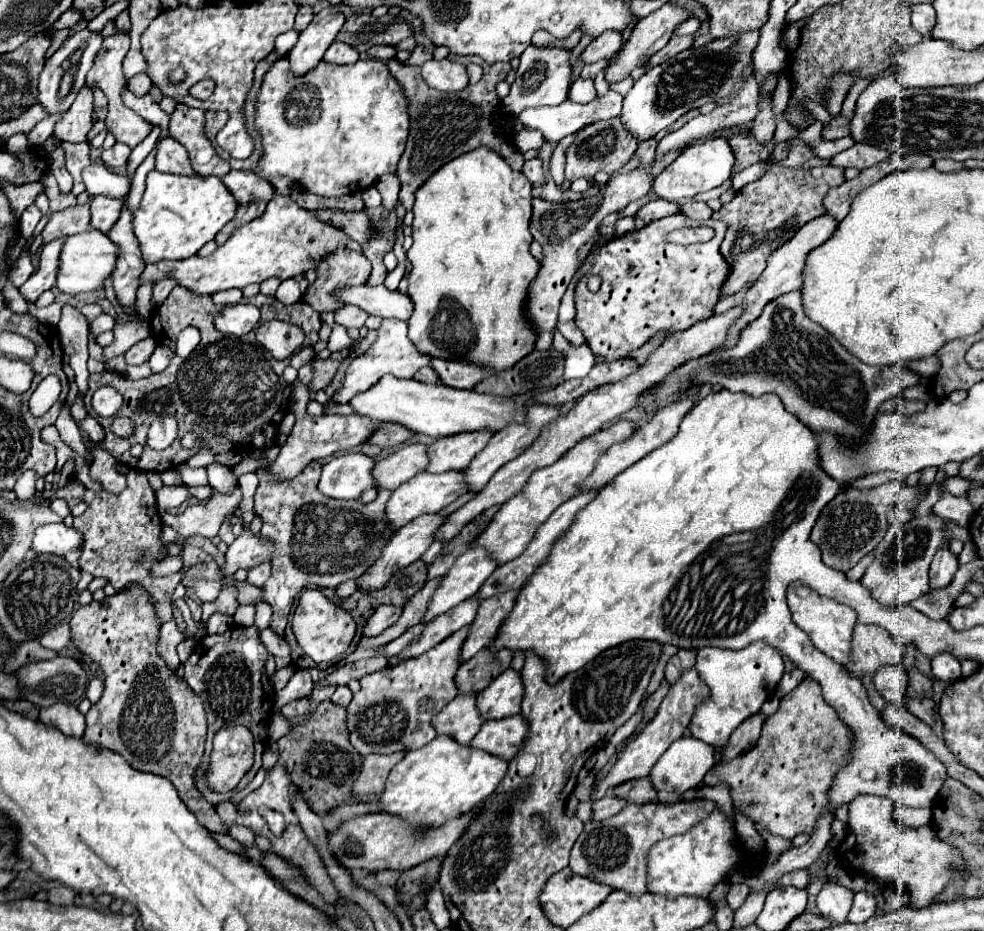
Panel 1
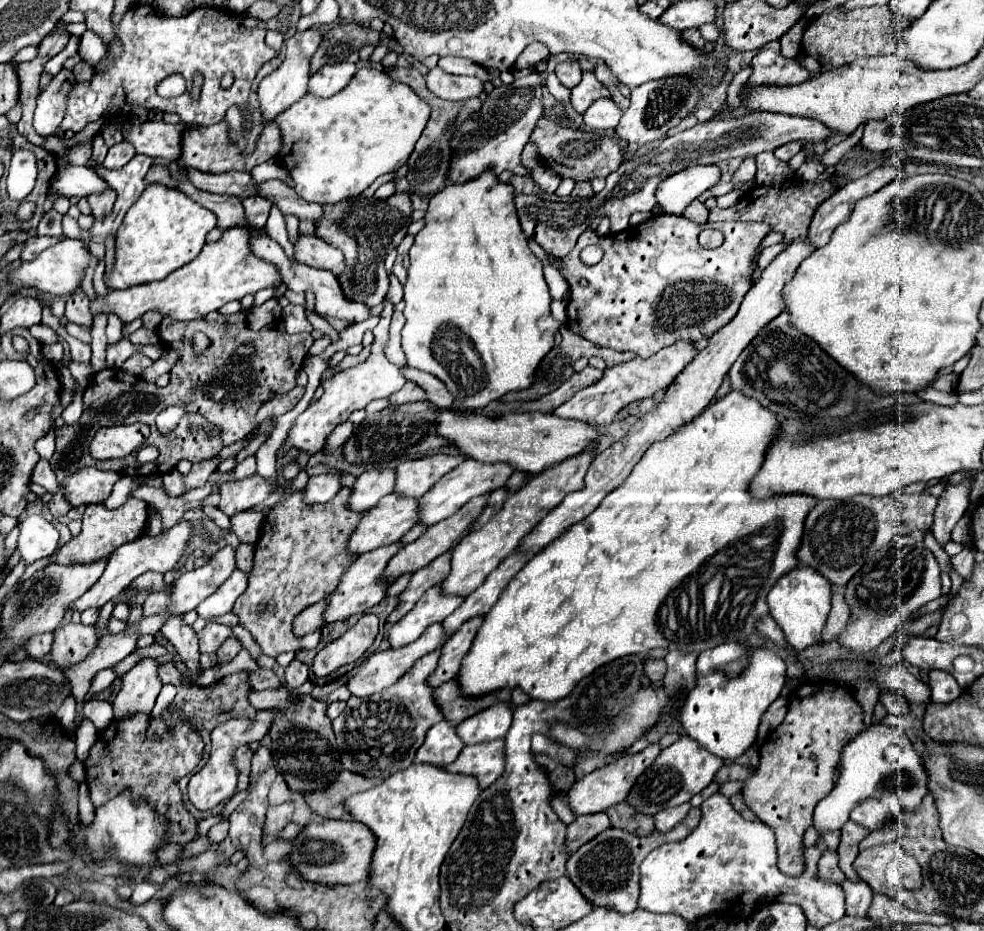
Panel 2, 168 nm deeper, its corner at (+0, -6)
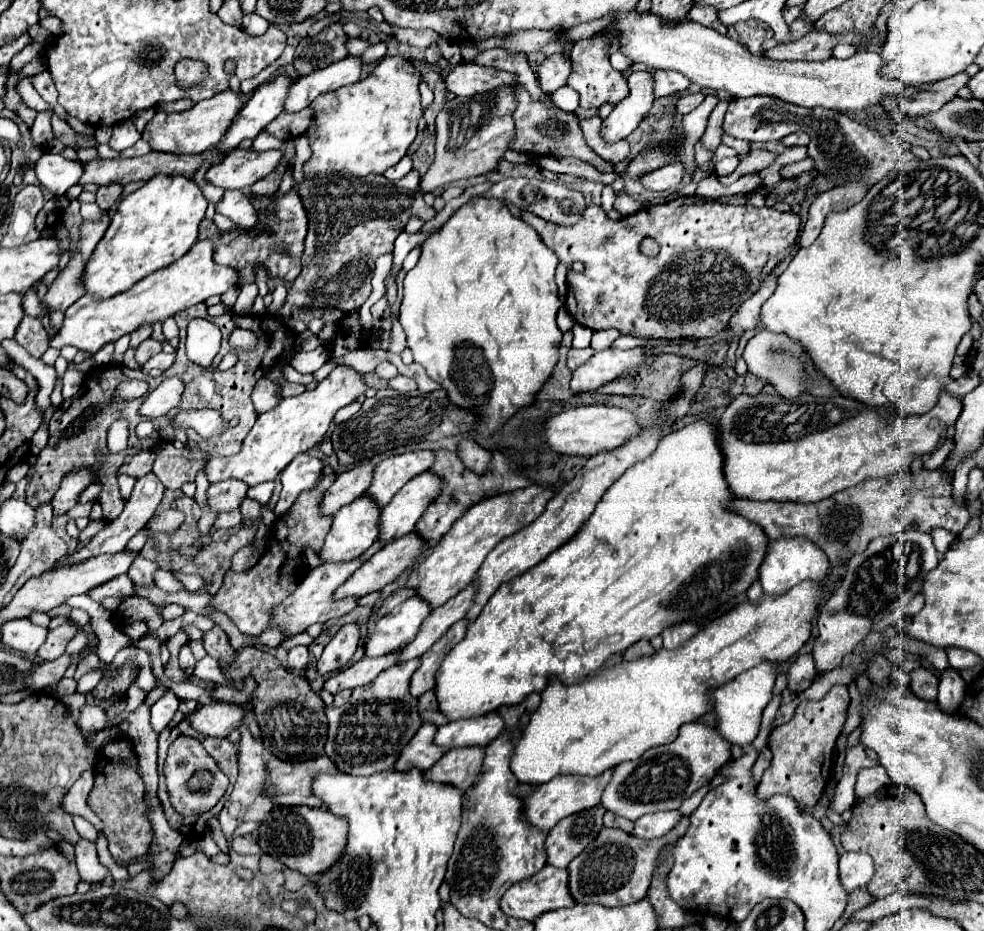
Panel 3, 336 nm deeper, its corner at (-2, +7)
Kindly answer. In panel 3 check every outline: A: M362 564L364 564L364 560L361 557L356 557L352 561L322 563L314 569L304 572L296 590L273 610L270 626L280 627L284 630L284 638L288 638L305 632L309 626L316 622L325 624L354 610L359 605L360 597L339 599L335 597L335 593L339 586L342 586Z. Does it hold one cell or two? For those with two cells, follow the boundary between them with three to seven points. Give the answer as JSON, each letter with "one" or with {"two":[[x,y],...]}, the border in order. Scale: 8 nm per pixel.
{"A":"one"}

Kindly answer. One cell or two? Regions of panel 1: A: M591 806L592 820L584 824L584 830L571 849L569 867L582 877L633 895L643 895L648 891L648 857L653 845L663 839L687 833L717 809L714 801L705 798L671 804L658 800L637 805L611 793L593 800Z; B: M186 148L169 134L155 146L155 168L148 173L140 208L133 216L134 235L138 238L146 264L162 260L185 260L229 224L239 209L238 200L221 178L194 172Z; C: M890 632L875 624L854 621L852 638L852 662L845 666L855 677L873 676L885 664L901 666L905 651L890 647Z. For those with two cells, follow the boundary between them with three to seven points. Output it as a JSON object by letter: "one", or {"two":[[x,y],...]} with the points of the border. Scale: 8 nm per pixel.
{"A":{"two":[[629,803],[615,814],[599,820],[592,819]]},"B":{"two":[[155,169],[176,174],[194,174]]},"C":"one"}

